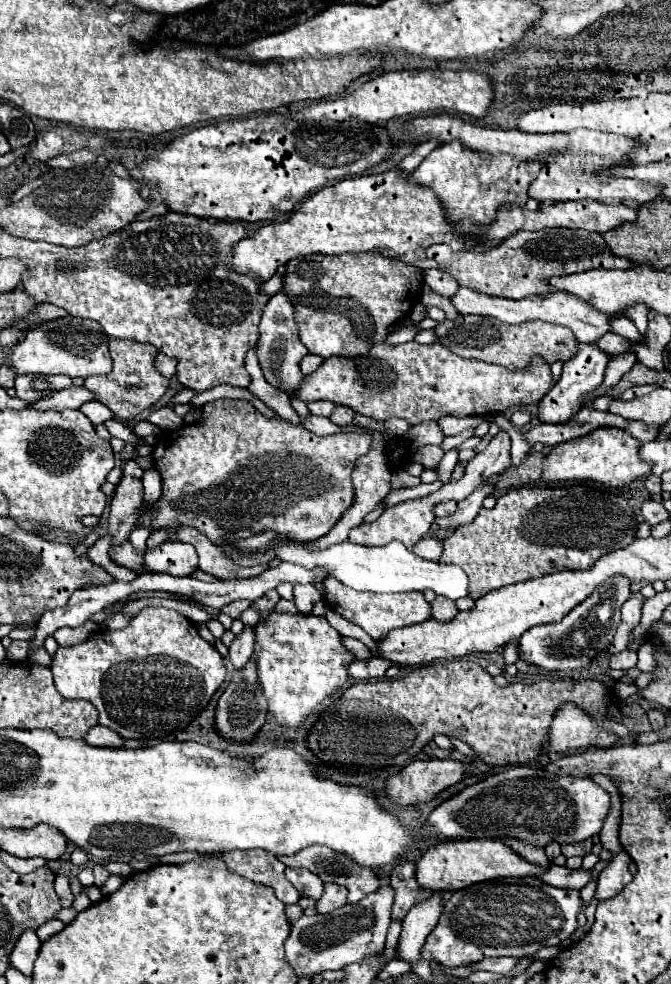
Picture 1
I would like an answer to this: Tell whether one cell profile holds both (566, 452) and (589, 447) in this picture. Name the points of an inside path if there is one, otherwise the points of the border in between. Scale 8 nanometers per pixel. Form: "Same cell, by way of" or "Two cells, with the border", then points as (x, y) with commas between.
Same cell, by way of (577, 448)

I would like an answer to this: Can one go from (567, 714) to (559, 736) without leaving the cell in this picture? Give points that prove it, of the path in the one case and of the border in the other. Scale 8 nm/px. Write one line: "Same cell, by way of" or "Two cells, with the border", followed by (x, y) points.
Same cell, by way of (564, 725)

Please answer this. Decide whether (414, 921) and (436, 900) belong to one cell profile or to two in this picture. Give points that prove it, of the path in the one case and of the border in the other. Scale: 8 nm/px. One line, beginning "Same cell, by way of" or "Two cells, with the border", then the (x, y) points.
Same cell, by way of (427, 916)

